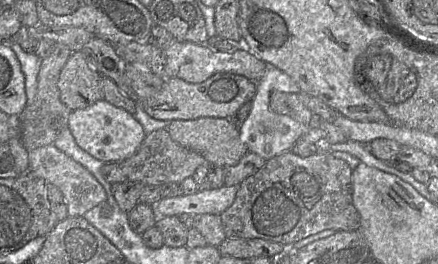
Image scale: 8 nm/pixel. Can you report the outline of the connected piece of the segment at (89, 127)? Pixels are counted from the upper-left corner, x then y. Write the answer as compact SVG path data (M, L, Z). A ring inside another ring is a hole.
M104 99L85 109L71 111L68 128L80 148L104 163L113 163L131 157L146 137L142 125L132 114Z

